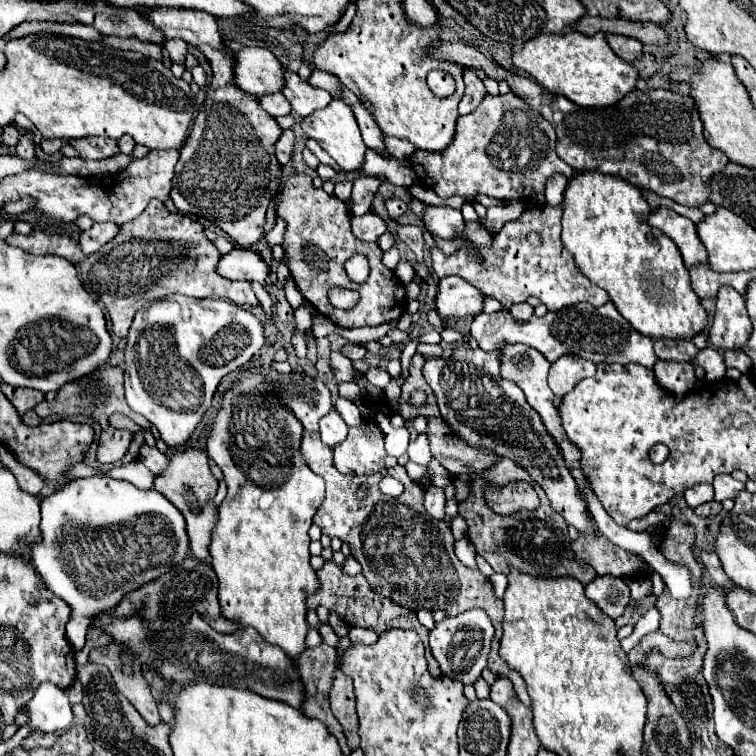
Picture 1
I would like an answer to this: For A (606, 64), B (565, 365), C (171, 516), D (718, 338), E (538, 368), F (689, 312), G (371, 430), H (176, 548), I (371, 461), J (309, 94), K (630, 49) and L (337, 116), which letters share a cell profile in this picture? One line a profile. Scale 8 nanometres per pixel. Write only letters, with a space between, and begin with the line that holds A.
A
B
C H
D
E
F
G I
J
K
L

